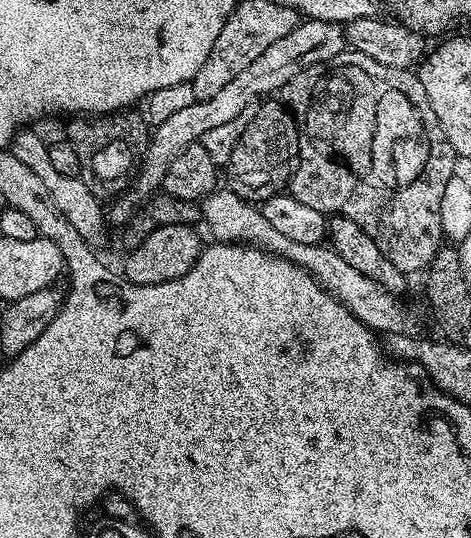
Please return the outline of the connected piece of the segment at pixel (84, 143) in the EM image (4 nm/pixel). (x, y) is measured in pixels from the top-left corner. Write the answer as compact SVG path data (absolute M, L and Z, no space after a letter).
M126 108L118 110L116 114L77 116L65 130L64 137L79 155L80 178L100 200L116 199L128 191L125 190L128 186L130 189L145 156L145 149L149 147L150 123L144 113L137 112L136 109Z

